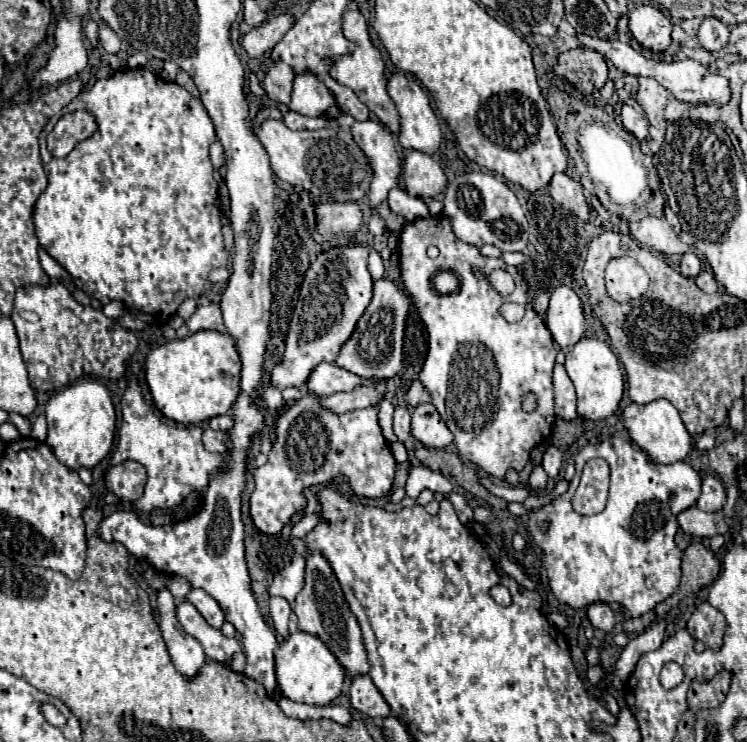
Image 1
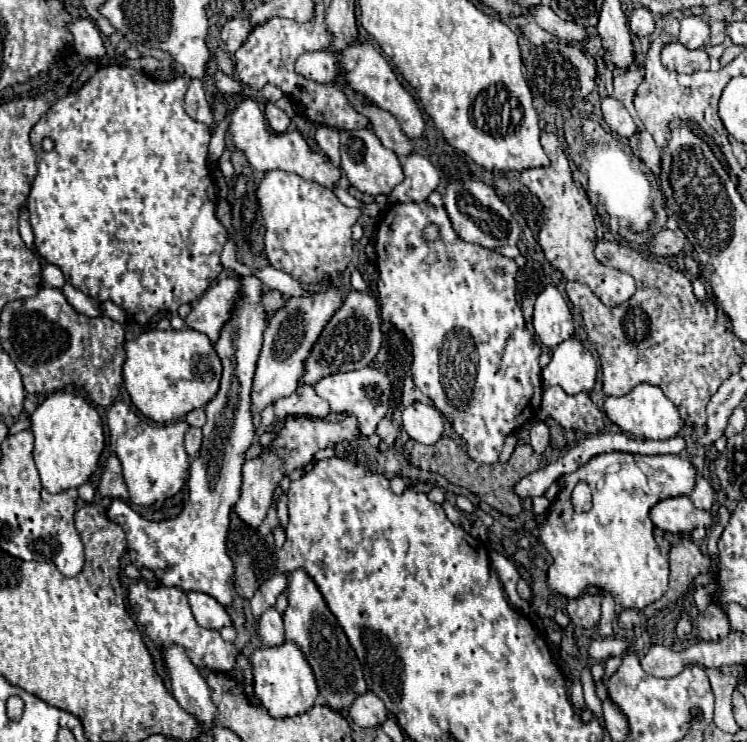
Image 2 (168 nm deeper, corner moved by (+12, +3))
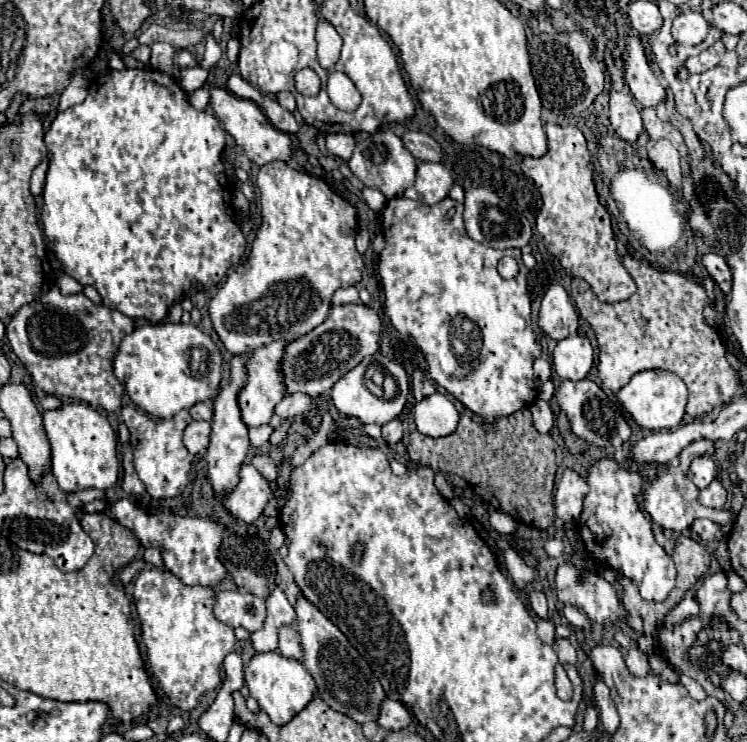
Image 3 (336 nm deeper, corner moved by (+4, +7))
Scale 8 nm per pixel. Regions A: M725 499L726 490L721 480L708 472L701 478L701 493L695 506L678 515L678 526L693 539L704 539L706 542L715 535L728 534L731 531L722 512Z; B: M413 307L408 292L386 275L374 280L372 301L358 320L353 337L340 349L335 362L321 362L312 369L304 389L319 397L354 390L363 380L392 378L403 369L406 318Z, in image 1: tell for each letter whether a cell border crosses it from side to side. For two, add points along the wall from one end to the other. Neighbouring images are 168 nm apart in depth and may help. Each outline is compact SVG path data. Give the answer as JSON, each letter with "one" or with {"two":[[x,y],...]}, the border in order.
{"A":{"two":[[694,506],[706,511],[721,510]]},"B":{"two":[[335,361],[337,365],[357,374],[363,379]]}}

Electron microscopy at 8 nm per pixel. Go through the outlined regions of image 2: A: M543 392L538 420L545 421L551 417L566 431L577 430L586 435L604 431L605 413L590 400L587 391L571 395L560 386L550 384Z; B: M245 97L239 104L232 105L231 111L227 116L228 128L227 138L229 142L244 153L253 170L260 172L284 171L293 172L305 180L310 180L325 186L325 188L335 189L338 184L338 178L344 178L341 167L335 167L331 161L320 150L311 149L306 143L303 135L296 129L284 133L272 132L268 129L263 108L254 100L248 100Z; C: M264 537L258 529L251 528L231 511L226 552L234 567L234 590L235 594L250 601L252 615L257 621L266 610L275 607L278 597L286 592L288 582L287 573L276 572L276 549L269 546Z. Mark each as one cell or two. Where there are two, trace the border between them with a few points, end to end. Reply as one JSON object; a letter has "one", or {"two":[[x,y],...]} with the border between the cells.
{"A":"one","B":"one","C":{"two":[[276,572],[256,589],[250,600]]}}

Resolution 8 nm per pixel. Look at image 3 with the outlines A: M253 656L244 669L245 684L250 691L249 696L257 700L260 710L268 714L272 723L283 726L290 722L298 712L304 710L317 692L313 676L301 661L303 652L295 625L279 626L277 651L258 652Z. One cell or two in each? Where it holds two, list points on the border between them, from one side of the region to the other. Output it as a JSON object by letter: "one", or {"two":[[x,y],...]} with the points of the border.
{"A":{"two":[[277,652],[288,657],[294,657],[300,661]]}}

